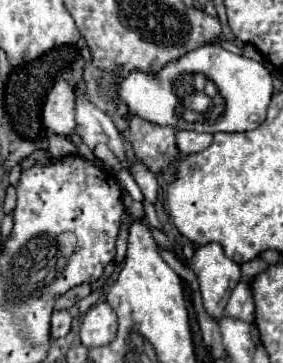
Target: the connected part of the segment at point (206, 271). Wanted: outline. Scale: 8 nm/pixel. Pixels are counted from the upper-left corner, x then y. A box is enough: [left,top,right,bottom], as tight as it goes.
[191,242,241,320]

